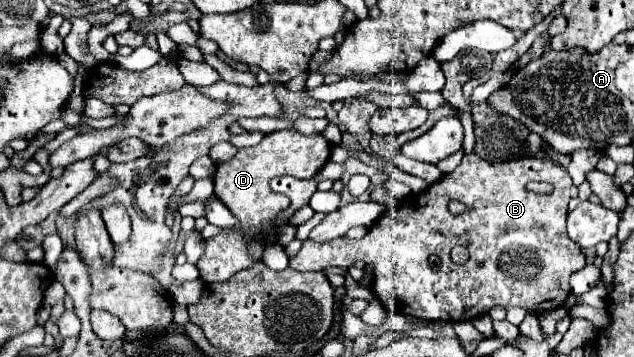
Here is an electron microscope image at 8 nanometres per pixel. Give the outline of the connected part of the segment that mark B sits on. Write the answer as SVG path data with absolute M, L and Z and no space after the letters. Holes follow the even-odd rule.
M471 154L471 156L463 156L461 164L451 172L451 174L445 174L441 180L437 180L435 184L429 186L427 192L421 192L421 194L411 194L407 196L407 202L401 204L401 208L397 210L391 210L391 212L385 212L371 228L369 232L361 238L361 240L347 240L347 238L335 238L331 242L325 242L325 244L319 244L319 242L313 242L313 240L305 240L301 250L289 258L289 266L293 266L295 270L323 270L323 268L329 268L329 266L341 266L341 268L349 268L353 266L355 260L363 260L365 264L371 264L373 270L375 270L375 282L373 282L373 292L375 296L383 302L383 306L389 310L389 312L395 312L395 314L403 314L403 316L413 316L413 318L427 318L427 320L439 320L439 322L465 322L465 320L473 320L475 316L481 316L485 314L491 306L499 304L499 306L505 306L505 308L511 308L511 306L521 306L525 308L527 312L549 312L549 310L555 310L559 308L565 298L569 296L569 276L581 268L585 268L585 256L581 252L581 248L577 248L577 244L573 244L573 240L569 240L567 232L565 232L565 218L567 218L567 204L569 204L569 190L571 190L571 176L569 172L559 166L559 164L553 164L551 160L547 158L537 158L537 156L525 156L525 158L515 158L515 160L485 160L477 154ZM529 182L549 182L553 186L553 192L551 194L535 194L531 190L527 190L525 186ZM451 200L459 200L461 204L469 206L471 210L459 214L459 216L453 216L449 212L449 202ZM455 246L467 246L469 250L469 260L467 264L455 264L451 260L451 250ZM429 256L437 256L441 260L441 266L439 268L431 268L429 266Z

